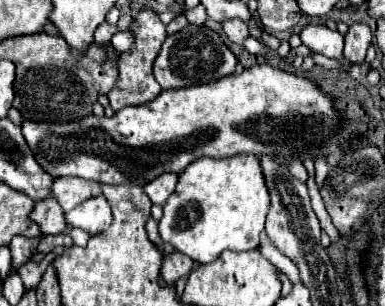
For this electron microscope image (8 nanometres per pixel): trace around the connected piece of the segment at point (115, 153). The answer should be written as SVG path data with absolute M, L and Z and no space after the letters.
M255 64L255 66L247 68L241 74L231 74L231 76L219 78L215 82L201 84L201 86L177 88L177 90L163 90L155 100L151 100L147 104L141 104L141 106L123 108L113 118L97 118L97 116L91 116L91 118L83 118L83 122L71 122L71 124L45 124L45 122L23 120L23 136L25 136L25 140L27 140L29 148L33 150L33 156L37 158L37 162L51 176L79 176L79 178L85 178L85 180L95 180L95 182L105 182L105 184L123 184L123 182L129 182L129 184L137 184L137 186L145 186L147 182L151 182L153 178L157 178L157 176L161 176L165 172L177 172L179 174L181 170L185 170L185 166L189 166L191 162L195 162L201 156L227 158L227 156L249 152L249 154L255 154L255 156L261 156L261 154L281 156L283 154L283 158L297 158L301 154L319 150L327 140L331 140L333 136L337 136L341 130L343 130L343 116L341 116L341 112L337 108L337 100L331 94L323 92L309 78L303 78L303 76L297 76L297 74L289 74L289 72L285 72L281 68L275 68L275 66L269 66L269 64Z

